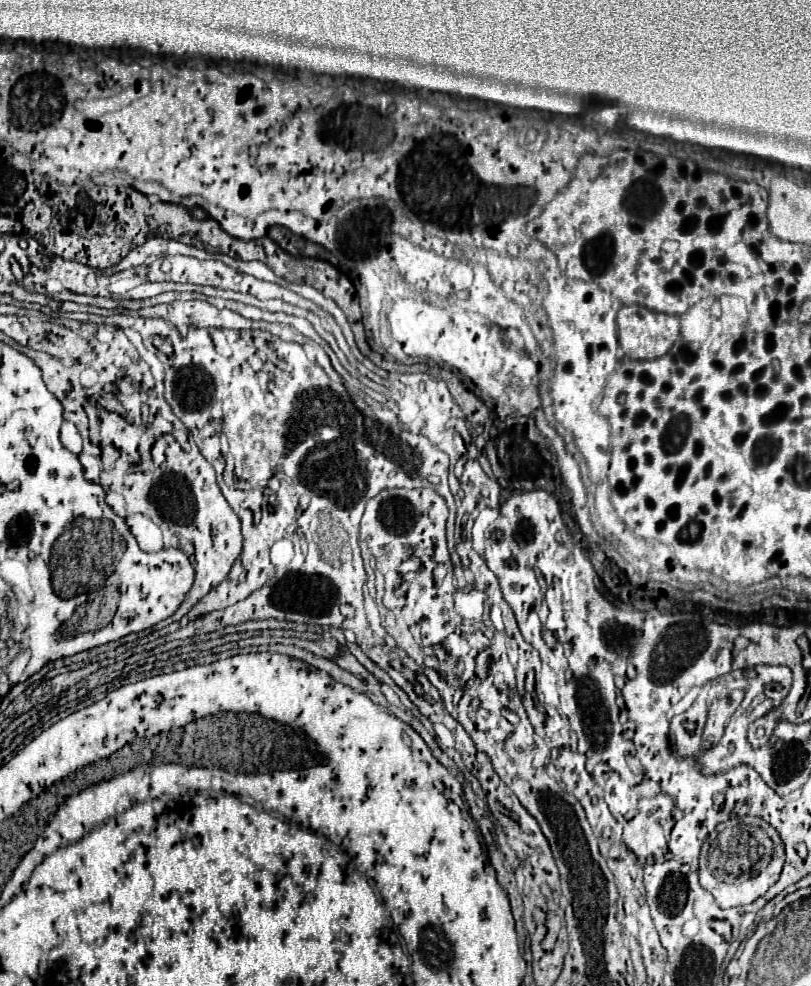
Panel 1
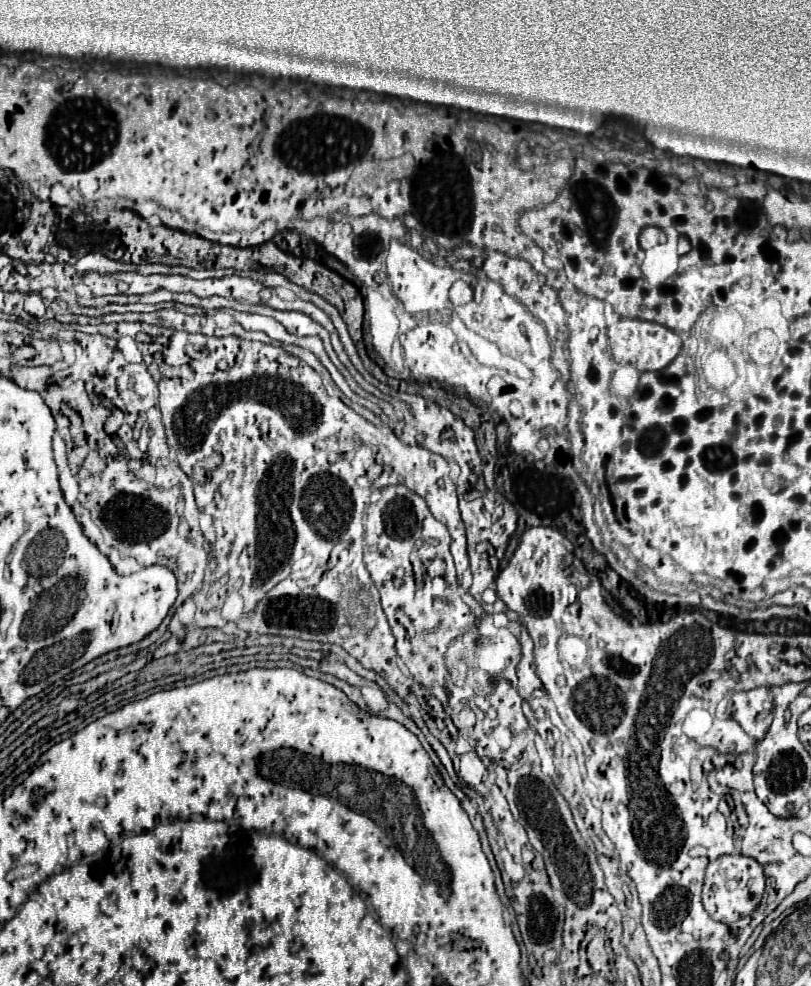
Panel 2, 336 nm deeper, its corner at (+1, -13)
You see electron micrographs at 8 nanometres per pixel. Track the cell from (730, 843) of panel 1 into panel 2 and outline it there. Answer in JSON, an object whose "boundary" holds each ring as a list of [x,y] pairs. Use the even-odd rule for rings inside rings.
{"boundary":[[[725,855],[717,861],[709,863],[705,885],[703,885],[703,907],[705,911],[719,923],[733,923],[739,917],[749,915],[761,901],[765,889],[765,875],[761,865],[749,857],[737,857],[737,855]]]}

